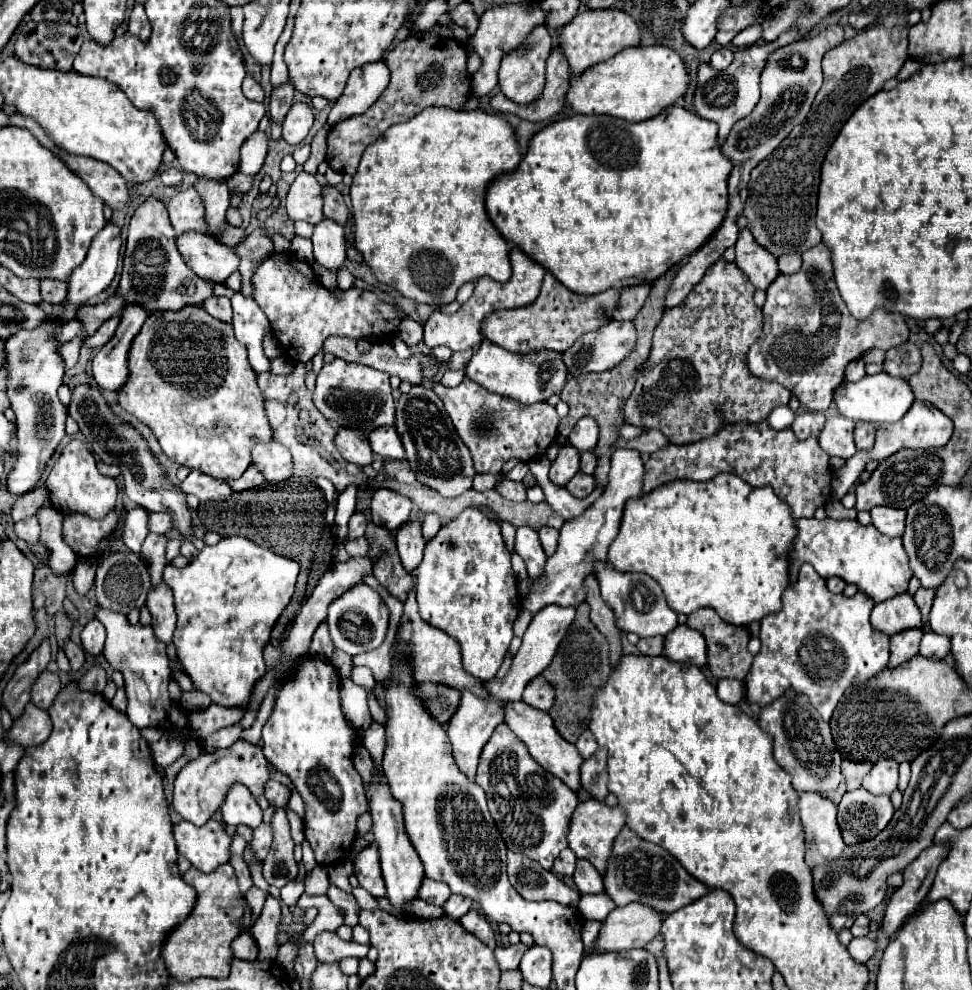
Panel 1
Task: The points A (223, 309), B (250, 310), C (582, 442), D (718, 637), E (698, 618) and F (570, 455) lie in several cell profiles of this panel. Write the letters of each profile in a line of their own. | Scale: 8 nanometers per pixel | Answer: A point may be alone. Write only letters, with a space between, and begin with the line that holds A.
A
B
C
D E
F

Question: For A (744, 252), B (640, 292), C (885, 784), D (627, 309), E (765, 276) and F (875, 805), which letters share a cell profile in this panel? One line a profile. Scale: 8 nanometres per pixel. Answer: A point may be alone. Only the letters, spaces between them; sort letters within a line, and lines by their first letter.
A E
B D
C
F

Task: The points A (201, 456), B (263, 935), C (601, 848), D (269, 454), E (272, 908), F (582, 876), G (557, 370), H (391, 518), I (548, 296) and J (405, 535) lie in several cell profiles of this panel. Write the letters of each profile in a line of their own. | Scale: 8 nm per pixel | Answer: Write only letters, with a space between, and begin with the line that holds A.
A
B E
C
D
F
G
H
I
J

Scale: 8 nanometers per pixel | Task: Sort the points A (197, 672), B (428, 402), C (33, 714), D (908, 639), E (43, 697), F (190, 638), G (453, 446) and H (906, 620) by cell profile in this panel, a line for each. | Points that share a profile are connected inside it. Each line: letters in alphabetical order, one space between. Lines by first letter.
A F
B G
C
D
E
H

